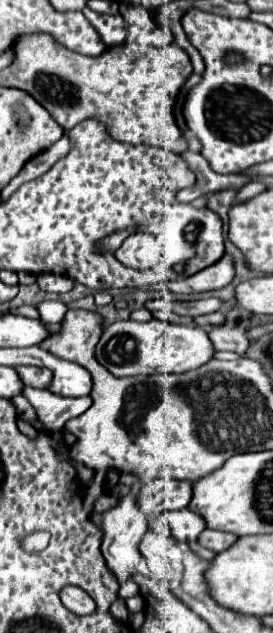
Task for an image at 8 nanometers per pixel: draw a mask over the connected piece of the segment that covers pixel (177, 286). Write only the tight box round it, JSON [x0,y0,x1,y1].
[166,254,234,294]

